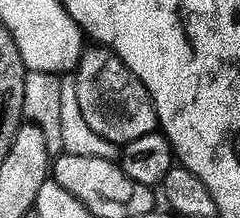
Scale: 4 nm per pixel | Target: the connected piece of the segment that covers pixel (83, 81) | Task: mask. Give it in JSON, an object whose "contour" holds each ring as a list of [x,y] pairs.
{"contour":[[[90,46],[83,51],[76,69],[76,98],[80,98],[84,122],[88,122],[100,138],[113,144],[125,146],[136,142],[136,138],[144,138],[144,134],[159,131],[158,111],[144,82],[140,82],[108,48]]]}

